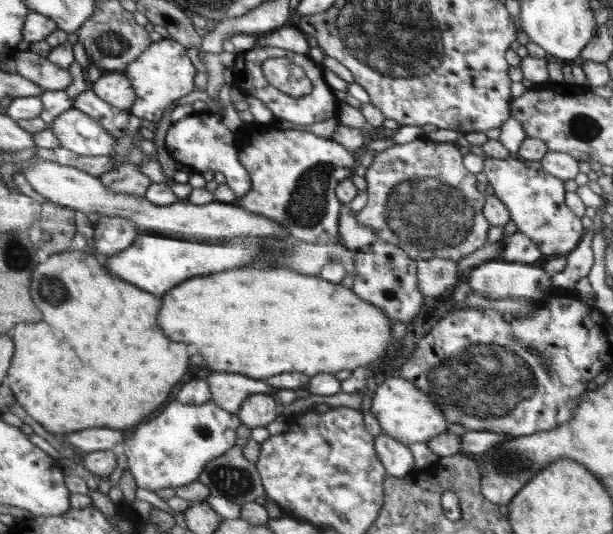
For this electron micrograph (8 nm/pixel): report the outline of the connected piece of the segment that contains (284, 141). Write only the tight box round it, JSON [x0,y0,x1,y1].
[236,122,356,244]

